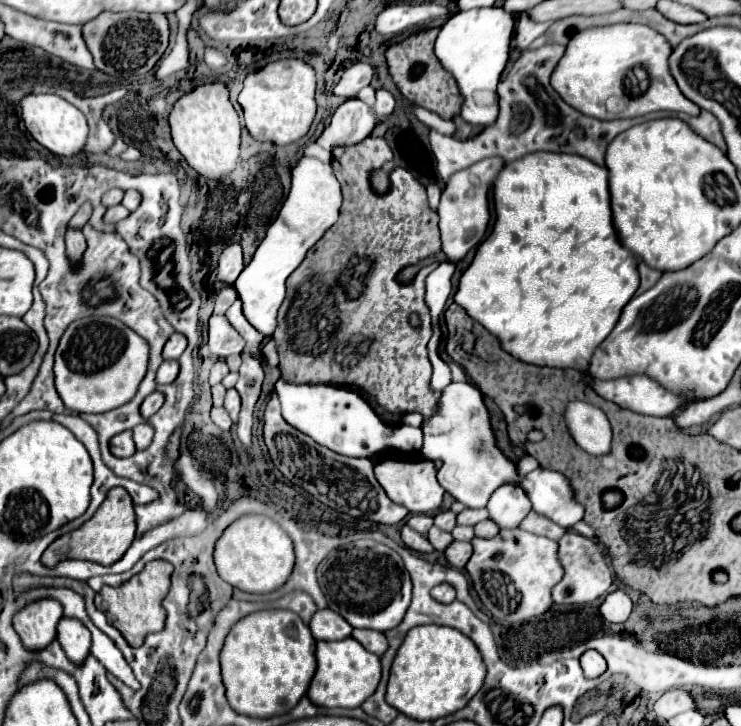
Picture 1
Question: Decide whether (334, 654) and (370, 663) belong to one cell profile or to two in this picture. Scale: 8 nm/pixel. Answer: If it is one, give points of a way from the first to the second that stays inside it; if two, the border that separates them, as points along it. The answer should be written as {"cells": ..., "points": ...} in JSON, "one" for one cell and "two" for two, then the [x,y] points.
{"cells":"one","points":[[358,675]]}

